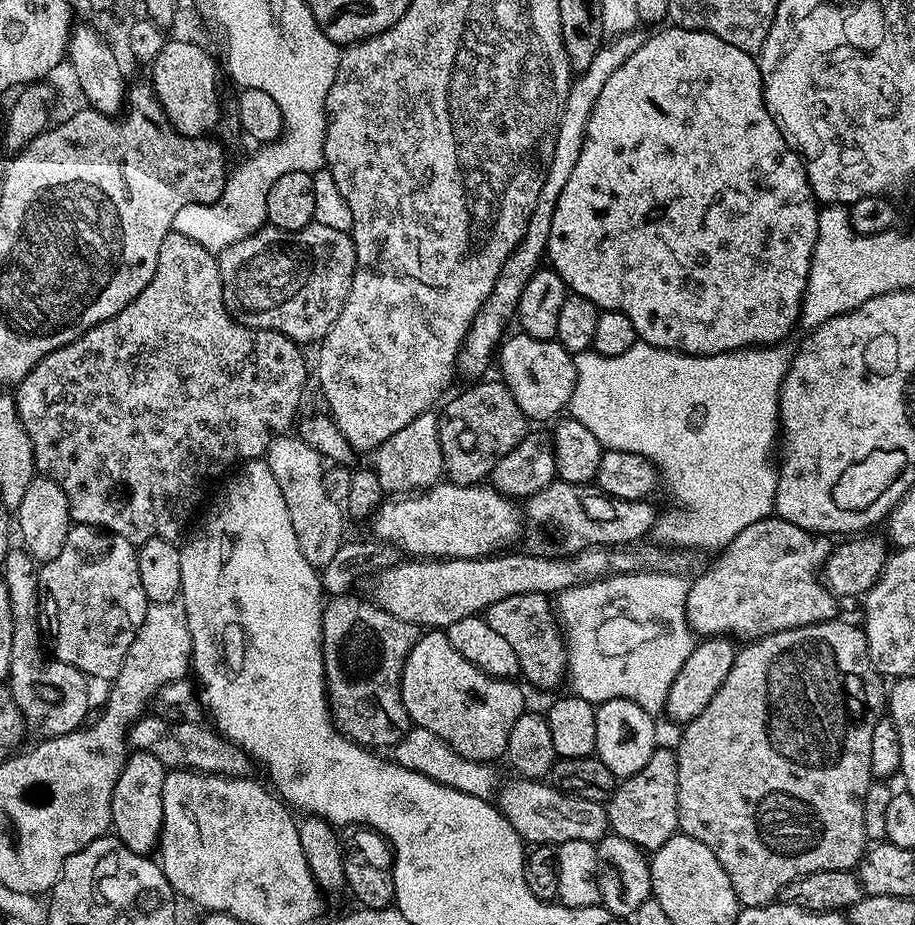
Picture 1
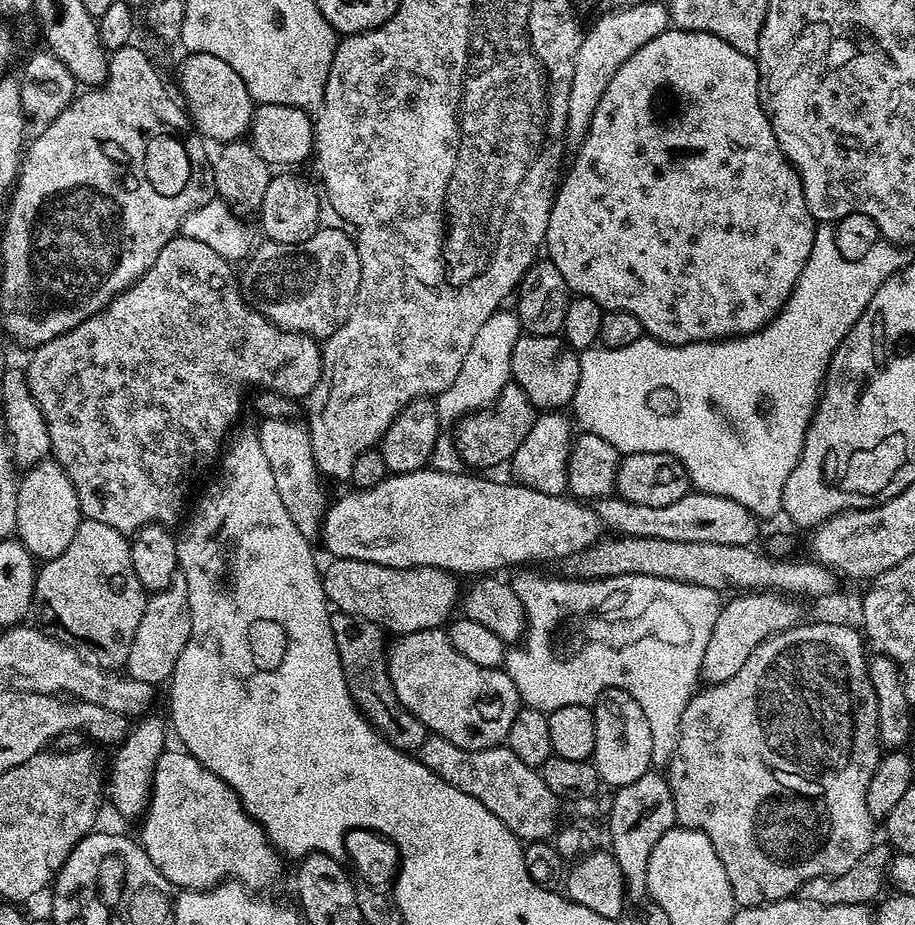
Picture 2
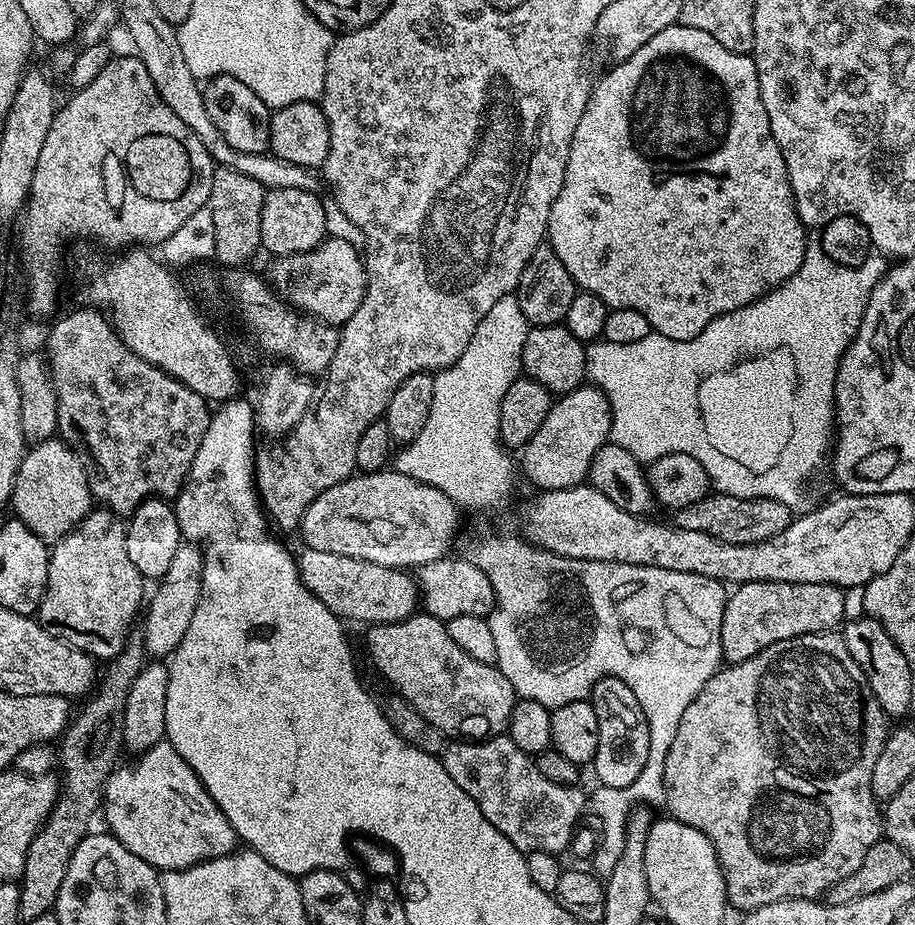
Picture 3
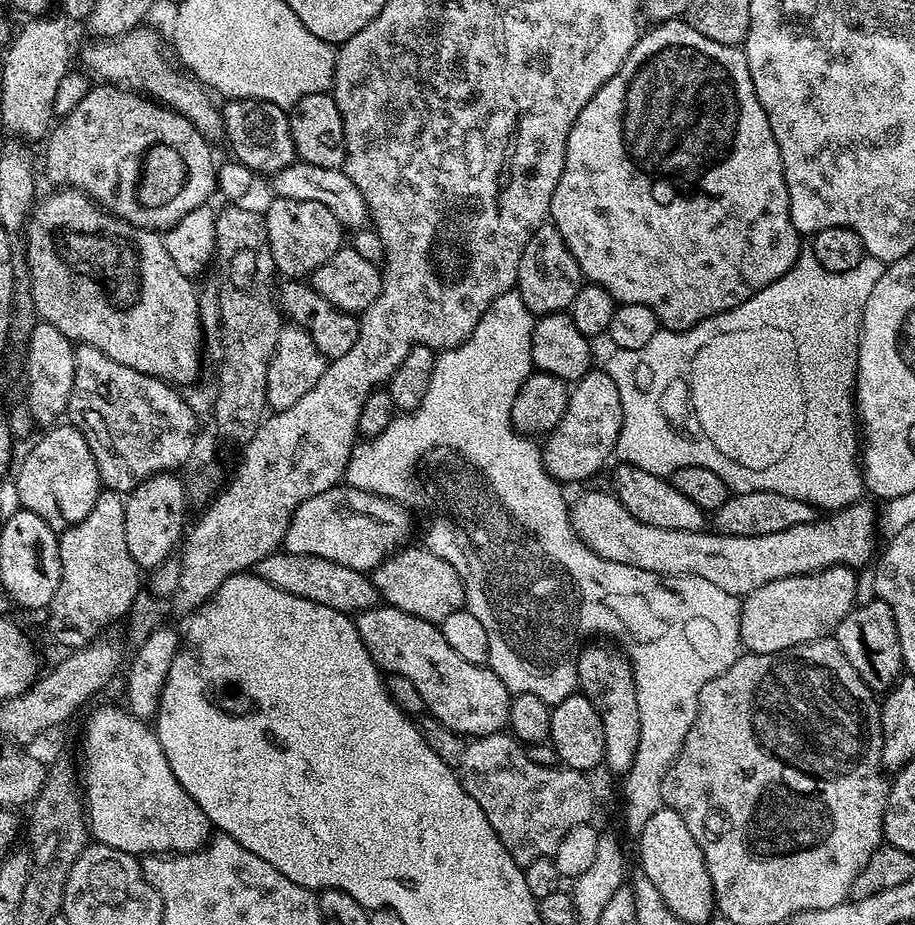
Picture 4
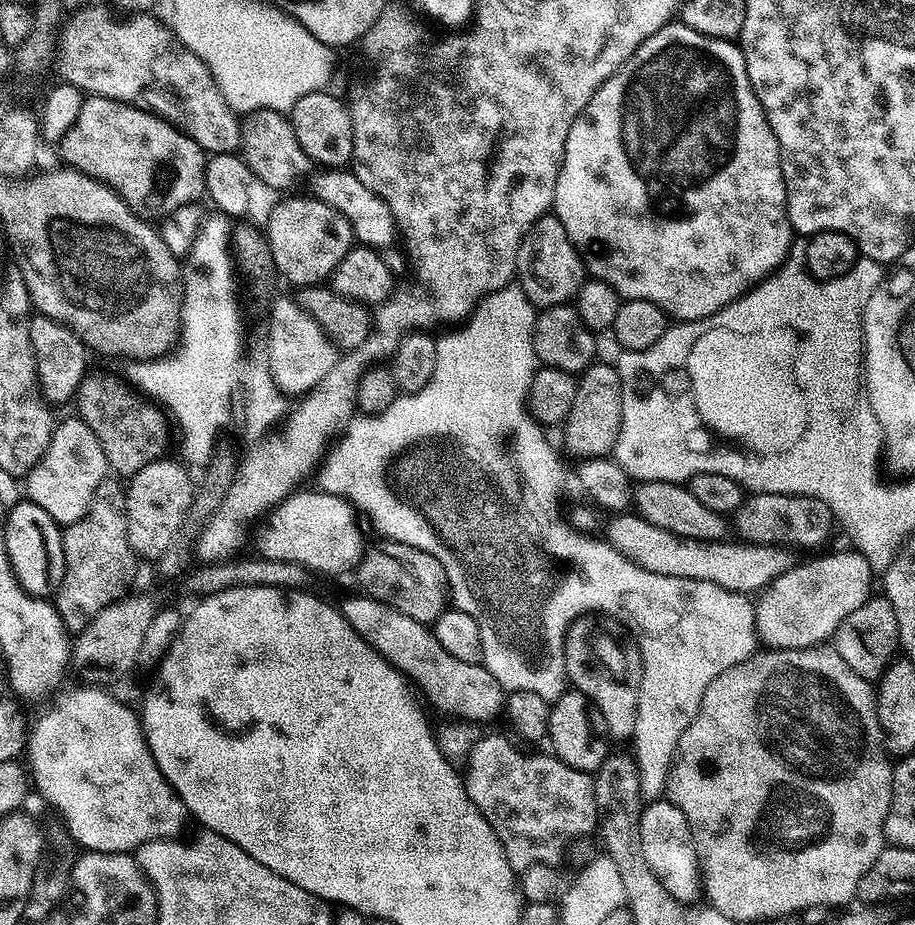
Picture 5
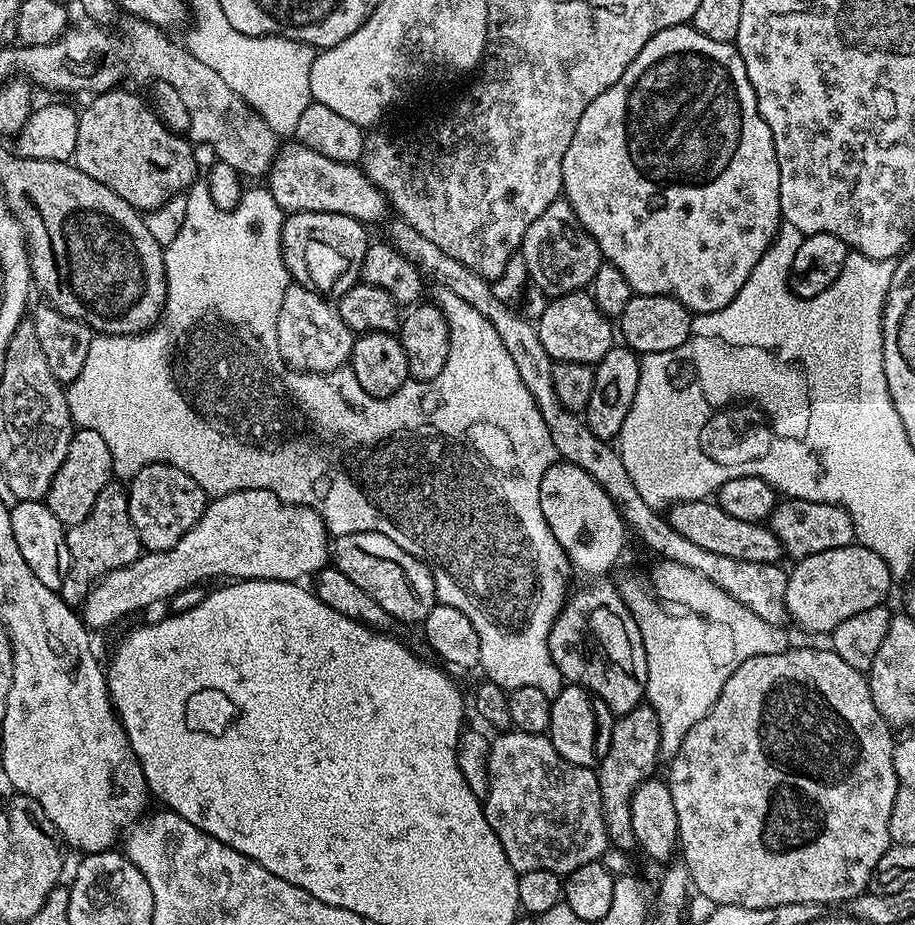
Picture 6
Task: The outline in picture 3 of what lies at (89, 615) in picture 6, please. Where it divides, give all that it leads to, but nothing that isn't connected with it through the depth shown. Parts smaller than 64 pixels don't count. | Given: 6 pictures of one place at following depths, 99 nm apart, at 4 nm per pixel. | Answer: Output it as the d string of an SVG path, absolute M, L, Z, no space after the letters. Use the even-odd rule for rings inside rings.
M381 470L353 474L338 486L330 486L330 490L318 494L301 518L298 532L304 535L303 543L314 550L357 556L387 568L418 570L423 564L441 560L453 551L452 539L456 536L460 516L461 509L446 494L442 494L442 490L395 470Z

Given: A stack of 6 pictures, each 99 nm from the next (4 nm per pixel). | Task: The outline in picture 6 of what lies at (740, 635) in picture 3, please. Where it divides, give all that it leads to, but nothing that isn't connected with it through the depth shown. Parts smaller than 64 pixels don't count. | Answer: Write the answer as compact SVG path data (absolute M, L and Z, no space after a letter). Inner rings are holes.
M855 542L842 546L838 550L822 550L822 554L810 554L810 558L799 561L796 569L788 572L786 582L786 610L788 620L796 623L798 627L805 628L808 632L824 632L830 634L846 618L853 614L862 614L862 610L881 607L885 603L888 591L894 587L894 581L886 562L874 554L874 550L866 550Z

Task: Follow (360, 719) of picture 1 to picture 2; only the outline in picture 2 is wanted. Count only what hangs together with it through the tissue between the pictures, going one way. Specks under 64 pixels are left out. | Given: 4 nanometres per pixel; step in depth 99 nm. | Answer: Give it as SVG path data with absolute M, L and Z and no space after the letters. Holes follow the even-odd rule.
M337 611L332 612L332 629L346 686L362 715L386 737L390 746L409 754L419 753L422 742L430 733L422 722L418 722L418 718L408 713L406 706L398 702L398 694L394 694L388 673L388 644L384 629L366 618Z

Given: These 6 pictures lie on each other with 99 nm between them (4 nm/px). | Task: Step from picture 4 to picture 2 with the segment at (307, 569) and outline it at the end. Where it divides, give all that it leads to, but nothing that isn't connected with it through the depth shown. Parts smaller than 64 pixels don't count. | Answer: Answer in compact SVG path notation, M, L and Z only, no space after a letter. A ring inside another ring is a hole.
M339 558L331 562L322 572L329 605L337 612L366 618L388 634L405 636L418 630L444 628L453 615L452 607L455 604L457 607L462 596L462 588L456 585L457 577L441 568L391 568L378 562Z

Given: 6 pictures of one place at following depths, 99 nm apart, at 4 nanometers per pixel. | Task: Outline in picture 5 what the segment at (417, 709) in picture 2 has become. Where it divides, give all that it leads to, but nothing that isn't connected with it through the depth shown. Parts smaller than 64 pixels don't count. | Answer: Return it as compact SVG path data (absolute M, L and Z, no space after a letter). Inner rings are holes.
M363 594L348 596L344 601L339 601L338 607L340 613L354 626L354 630L364 641L377 652L392 663L409 681L416 683L428 695L429 700L436 706L440 712L445 712L445 717L455 718L457 720L471 720L473 722L485 722L492 720L496 715L501 715L502 709L506 704L505 689L500 687L500 683L490 674L490 670L485 668L483 663L462 662L459 658L454 658L442 650L442 642L438 642L435 631L429 625L418 622L408 615L378 602L374 598Z

